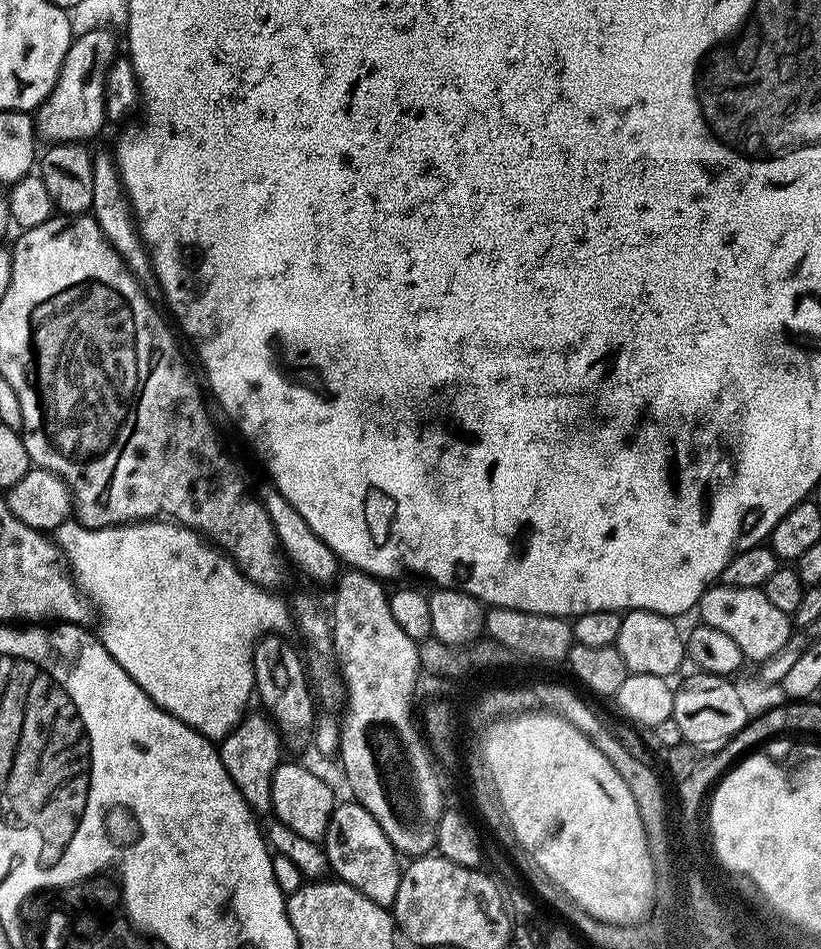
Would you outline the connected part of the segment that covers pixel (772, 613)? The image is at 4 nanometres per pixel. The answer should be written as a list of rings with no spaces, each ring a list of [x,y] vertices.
[[[713,586],[702,594],[698,605],[699,612],[699,623],[714,630],[722,630],[722,634],[734,638],[734,642],[738,642],[738,650],[742,650],[745,661],[748,662],[768,660],[781,652],[794,635],[794,624],[789,613],[772,605],[763,588]]]

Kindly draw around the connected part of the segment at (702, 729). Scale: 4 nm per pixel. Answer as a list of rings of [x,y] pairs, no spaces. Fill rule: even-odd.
[[[695,674],[681,688],[675,689],[674,710],[672,720],[678,722],[678,730],[682,730],[682,738],[688,744],[704,746],[704,744],[723,745],[725,741],[738,734],[748,723],[750,711],[744,705],[740,692],[727,676],[710,676]]]

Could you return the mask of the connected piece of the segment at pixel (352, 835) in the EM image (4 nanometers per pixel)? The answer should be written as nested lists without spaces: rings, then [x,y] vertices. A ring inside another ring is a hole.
[[[355,802],[337,803],[332,809],[332,817],[324,832],[322,847],[328,856],[329,869],[345,884],[354,886],[376,904],[392,905],[398,894],[402,871],[401,857],[386,838],[382,826],[374,822],[374,818],[362,805]]]

